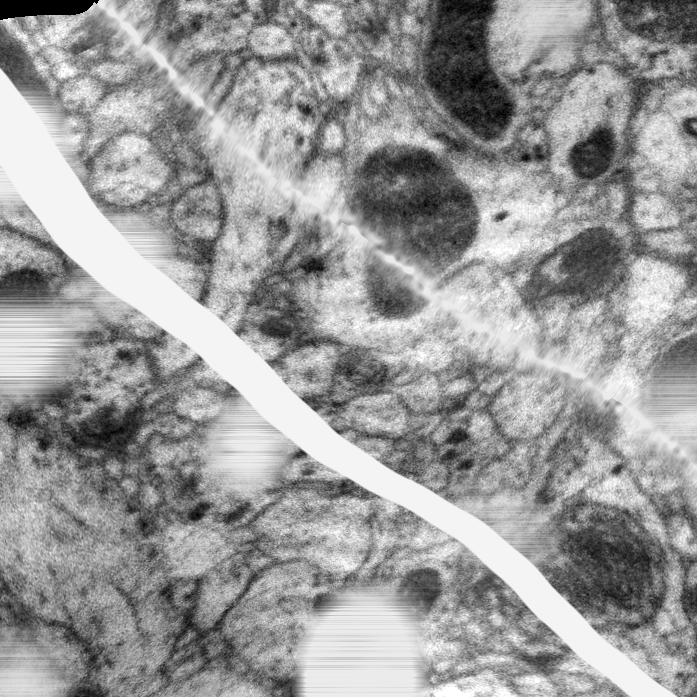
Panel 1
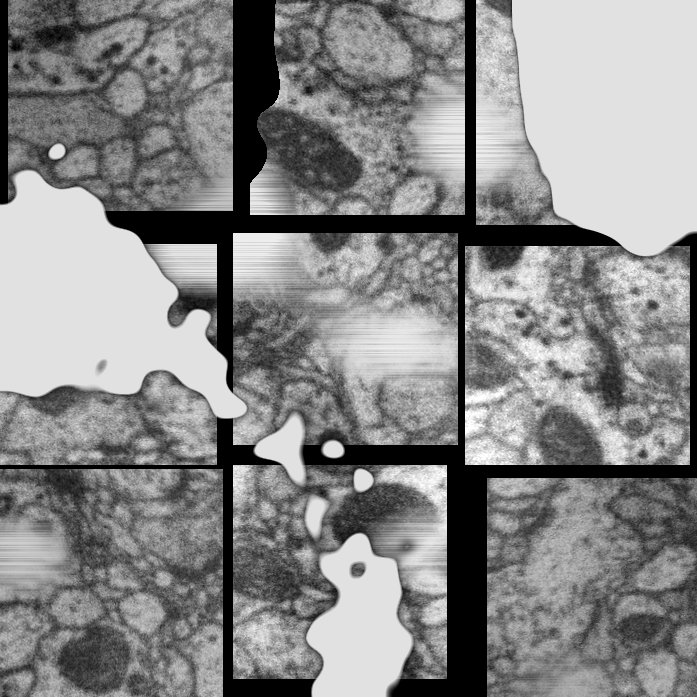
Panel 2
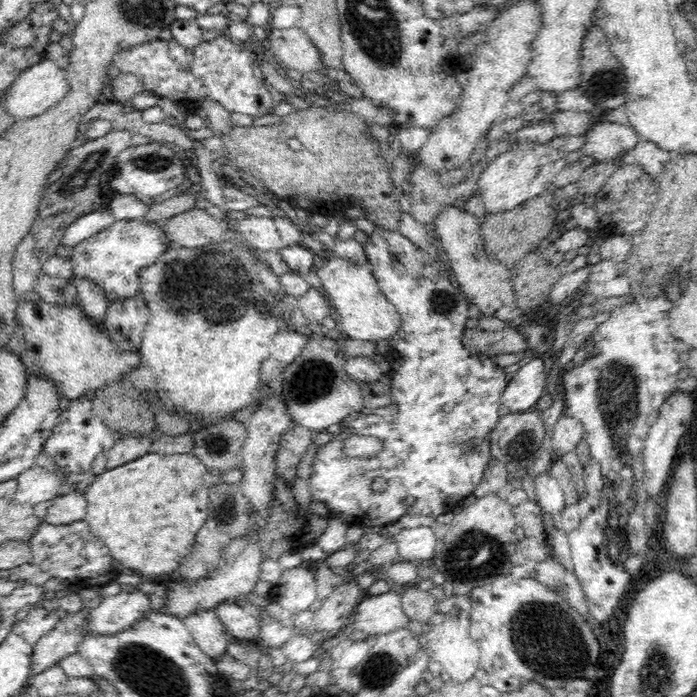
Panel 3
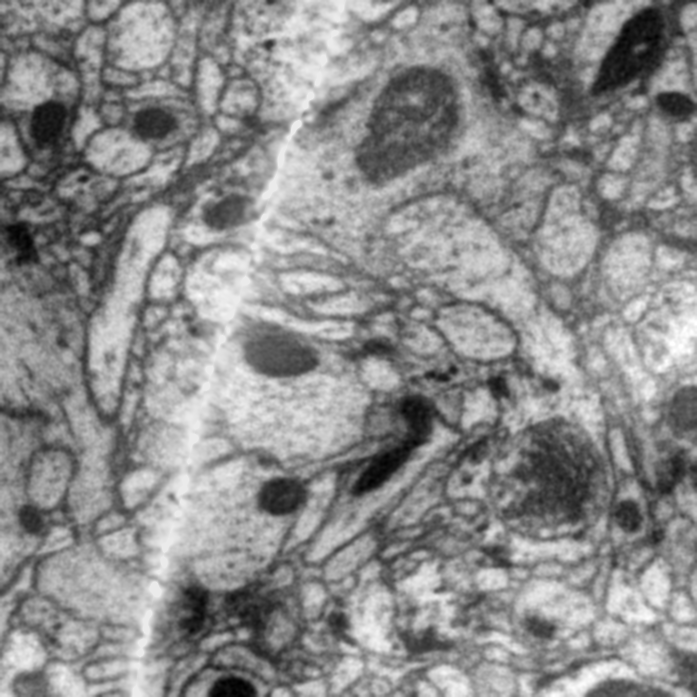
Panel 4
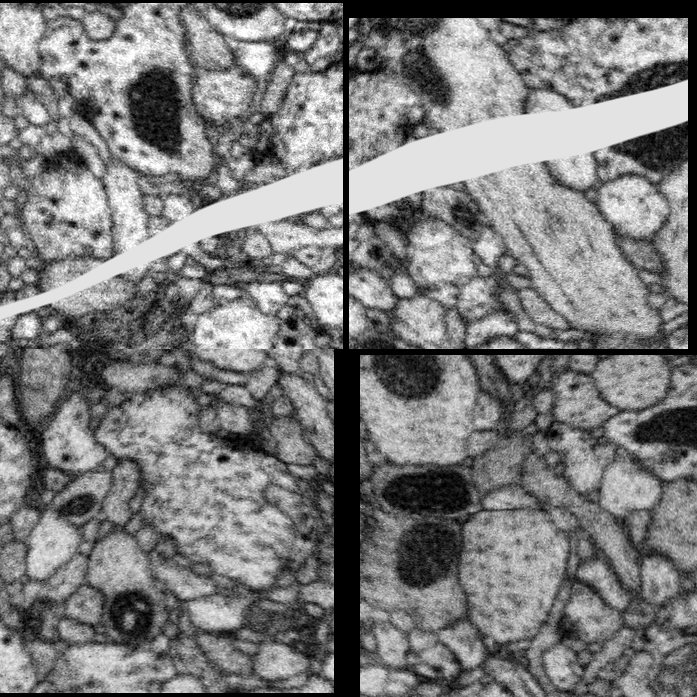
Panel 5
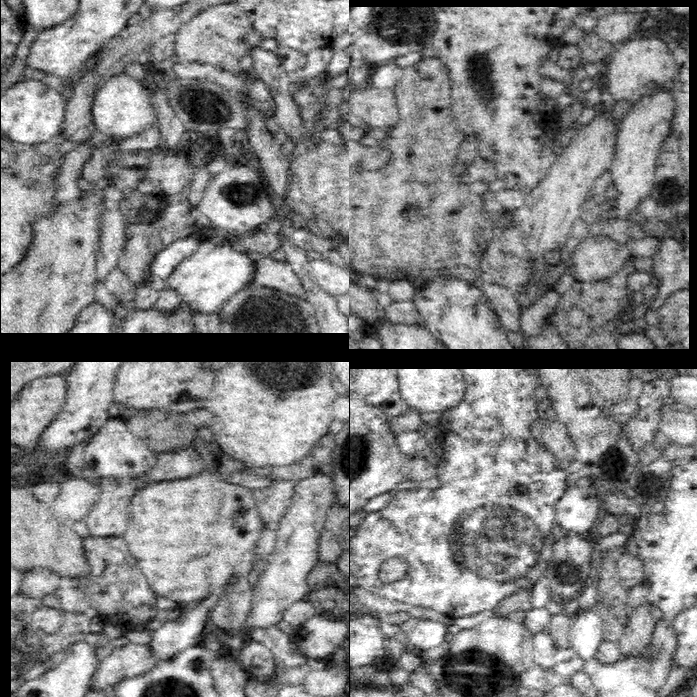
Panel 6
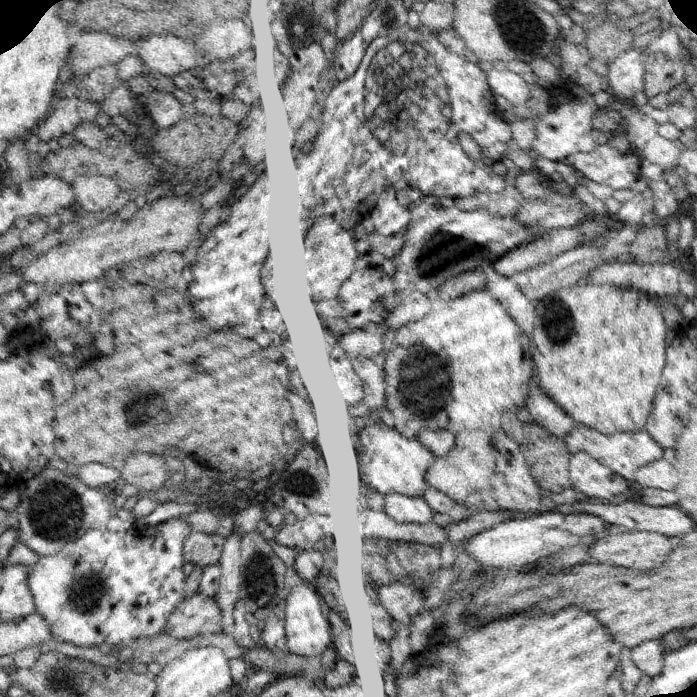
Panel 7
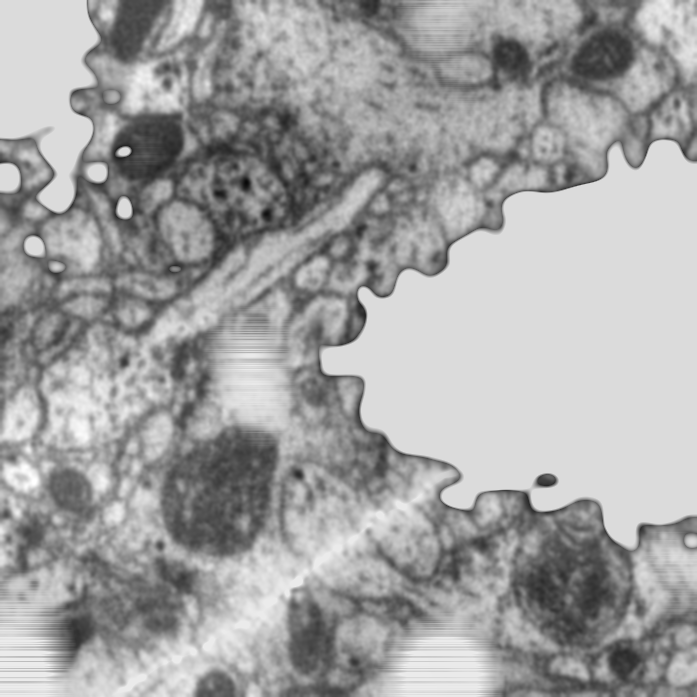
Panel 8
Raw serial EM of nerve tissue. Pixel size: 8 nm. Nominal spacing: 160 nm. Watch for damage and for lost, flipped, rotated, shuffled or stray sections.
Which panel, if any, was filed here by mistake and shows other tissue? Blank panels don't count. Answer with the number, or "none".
none

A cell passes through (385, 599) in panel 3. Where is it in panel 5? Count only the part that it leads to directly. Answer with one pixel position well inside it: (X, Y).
(277, 659)

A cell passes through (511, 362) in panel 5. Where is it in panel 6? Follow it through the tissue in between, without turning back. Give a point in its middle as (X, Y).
(207, 280)

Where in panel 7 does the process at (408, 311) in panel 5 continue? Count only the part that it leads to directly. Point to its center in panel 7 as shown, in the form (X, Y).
(371, 376)

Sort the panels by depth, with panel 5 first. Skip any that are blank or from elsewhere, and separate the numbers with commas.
5, 2, 3, 6, 7, 4, 8, 1

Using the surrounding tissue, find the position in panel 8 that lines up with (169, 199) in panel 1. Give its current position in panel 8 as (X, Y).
(112, 269)

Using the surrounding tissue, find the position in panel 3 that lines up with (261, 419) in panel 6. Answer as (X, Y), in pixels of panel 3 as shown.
(203, 365)

